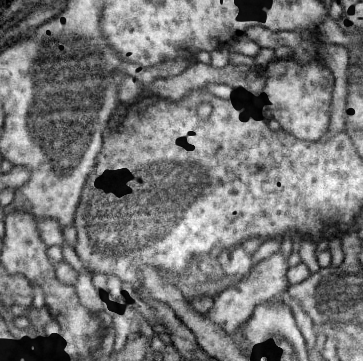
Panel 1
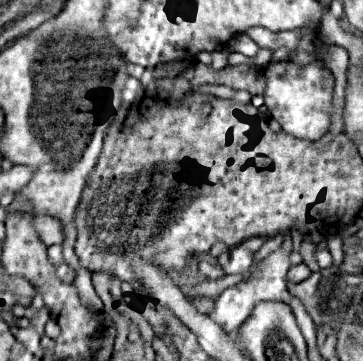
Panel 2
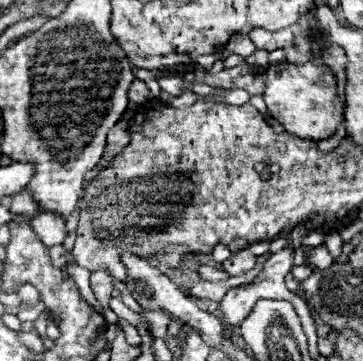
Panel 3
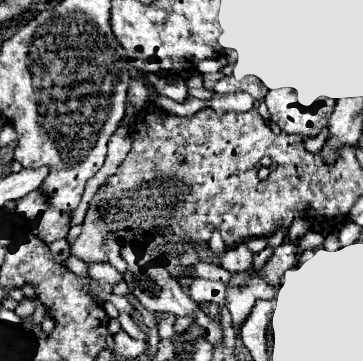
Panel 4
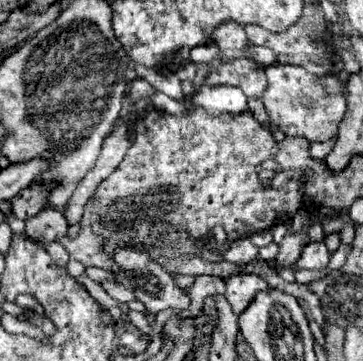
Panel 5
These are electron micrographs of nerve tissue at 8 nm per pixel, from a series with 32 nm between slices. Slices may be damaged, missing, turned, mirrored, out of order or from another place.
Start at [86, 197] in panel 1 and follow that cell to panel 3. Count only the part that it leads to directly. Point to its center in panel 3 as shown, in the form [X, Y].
[186, 177]

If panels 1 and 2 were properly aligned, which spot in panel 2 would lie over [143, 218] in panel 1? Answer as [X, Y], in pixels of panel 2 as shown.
[143, 218]

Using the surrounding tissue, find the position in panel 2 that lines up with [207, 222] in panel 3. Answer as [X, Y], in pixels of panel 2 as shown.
[206, 215]

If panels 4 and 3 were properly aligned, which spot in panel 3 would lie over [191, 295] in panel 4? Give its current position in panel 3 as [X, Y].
[188, 296]

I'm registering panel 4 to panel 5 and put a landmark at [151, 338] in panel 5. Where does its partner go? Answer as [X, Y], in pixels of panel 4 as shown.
[148, 339]

